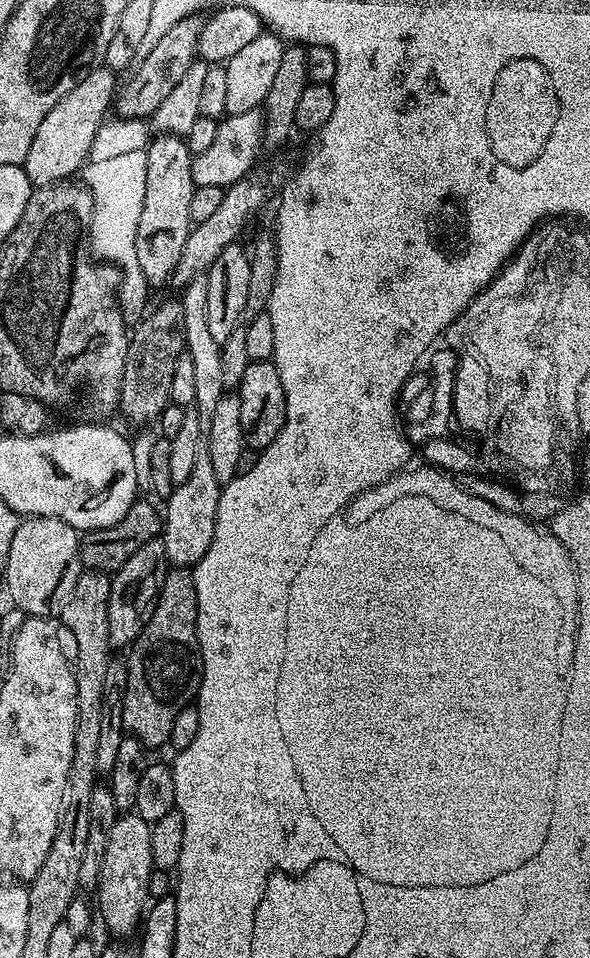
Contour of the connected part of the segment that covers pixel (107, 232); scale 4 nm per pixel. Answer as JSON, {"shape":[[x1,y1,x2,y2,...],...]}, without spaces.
{"shape":[[134,153,117,155,102,162,91,162,83,169,82,182,92,195,92,226,90,251,97,261,111,264,122,273,118,284,118,303,125,321,141,319,140,300,148,296,147,287,140,288,142,277,138,266,138,253,134,251,134,234,138,234,136,221,136,187,142,178,136,173]]}

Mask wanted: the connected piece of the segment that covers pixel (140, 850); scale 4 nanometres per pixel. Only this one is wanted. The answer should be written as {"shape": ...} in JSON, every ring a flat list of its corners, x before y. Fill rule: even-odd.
{"shape":[[121,814,106,838,106,854,102,858,102,870,94,889,95,907,98,916,113,932,113,937,128,938,141,927,144,913,150,904,148,887,152,873,152,855,150,854,151,824,135,814]]}

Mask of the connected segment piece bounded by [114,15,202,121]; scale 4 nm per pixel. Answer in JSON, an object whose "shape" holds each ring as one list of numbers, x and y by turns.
{"shape":[[195,15,182,18,182,22,174,22,163,29,158,45,143,59,140,66,131,69,132,77,125,84,123,81,114,101,117,117,143,121,156,113,158,106,162,106,163,100,174,90,174,86,178,86,178,81,198,58,196,47,201,27,201,17]]}

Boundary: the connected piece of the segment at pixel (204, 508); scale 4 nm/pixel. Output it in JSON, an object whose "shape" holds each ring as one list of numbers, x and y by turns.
{"shape":[[201,450,198,462,194,462,194,470,186,482,175,485,166,498,168,505,162,508,162,539,166,546,166,558,169,565,191,569,199,560,203,560,207,552,212,551,214,530,220,519,220,479,210,466,210,454]]}

